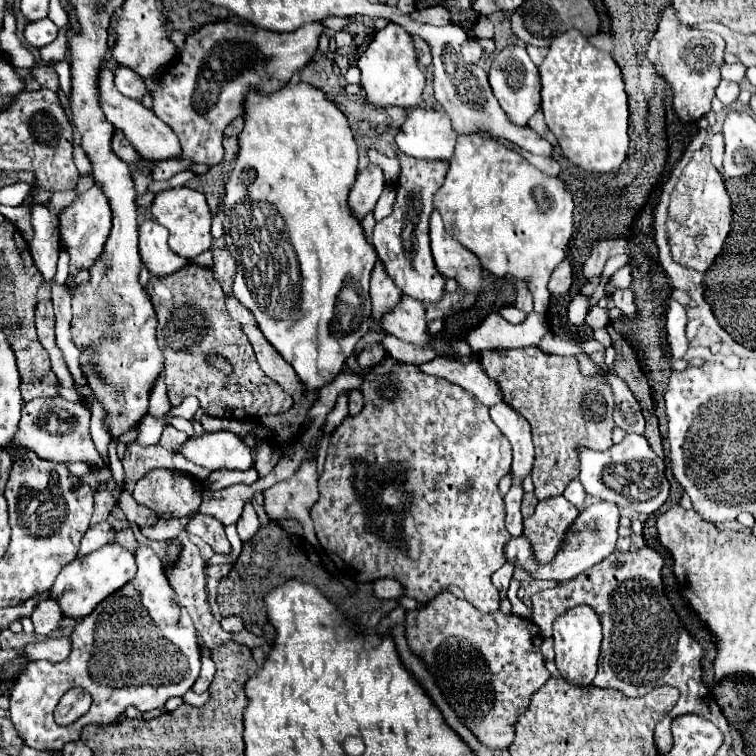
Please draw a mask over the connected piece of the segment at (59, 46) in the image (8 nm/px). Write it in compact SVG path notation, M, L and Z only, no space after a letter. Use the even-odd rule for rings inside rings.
M60 31L58 39L46 47L40 49L42 53L42 61L46 63L54 63L54 61L60 61L60 59L68 59L68 45L66 45L66 31Z

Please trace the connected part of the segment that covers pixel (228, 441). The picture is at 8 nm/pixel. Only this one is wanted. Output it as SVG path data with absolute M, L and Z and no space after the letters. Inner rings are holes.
M230 431L204 433L190 437L178 451L182 457L198 467L216 469L250 469L252 455L248 445Z

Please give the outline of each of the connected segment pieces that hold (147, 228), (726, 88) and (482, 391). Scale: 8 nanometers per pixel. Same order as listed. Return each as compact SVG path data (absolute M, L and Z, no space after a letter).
M148 219L140 225L138 233L140 233L140 257L152 275L166 277L172 275L174 271L180 271L188 263L186 257L176 255L168 247L168 231L160 223Z
M720 81L720 85L716 87L716 97L724 103L724 105L730 105L738 99L738 93L740 93L740 85L738 83L730 83L730 81Z
M436 357L420 365L420 369L430 375L438 375L438 377L444 377L448 381L462 385L486 407L492 407L502 401L502 389L498 387L498 383L494 383L492 377L486 377L486 371L484 367L480 367L478 359L470 363L456 363L446 357Z

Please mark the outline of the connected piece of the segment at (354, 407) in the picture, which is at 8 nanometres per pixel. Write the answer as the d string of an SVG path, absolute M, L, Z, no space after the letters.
M358 389L348 391L348 407L350 407L350 415L356 415L362 409L362 393Z

